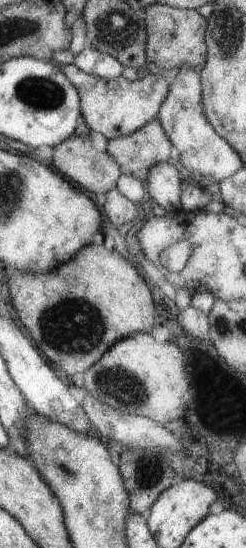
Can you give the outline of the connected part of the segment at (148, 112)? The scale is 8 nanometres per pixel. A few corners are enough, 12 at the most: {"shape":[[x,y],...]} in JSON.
{"shape":[[58,67],[78,93],[86,126],[107,140],[156,118],[161,73],[129,81]]}

